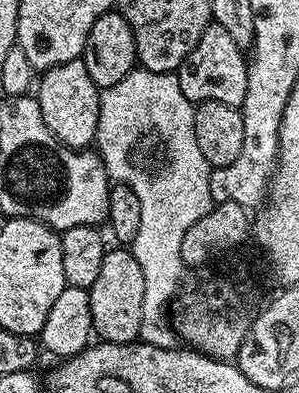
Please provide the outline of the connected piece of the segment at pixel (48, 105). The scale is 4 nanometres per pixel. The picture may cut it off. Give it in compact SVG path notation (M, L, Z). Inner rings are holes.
M83 60L70 63L58 63L58 67L50 67L39 74L40 90L34 93L40 105L42 119L50 131L64 145L81 151L87 150L95 142L98 131L98 111L100 110L99 89L90 79L90 71L86 71Z

